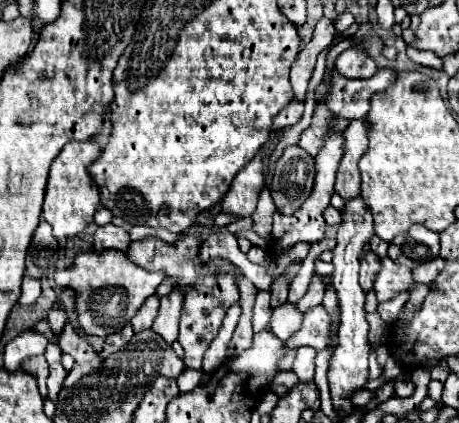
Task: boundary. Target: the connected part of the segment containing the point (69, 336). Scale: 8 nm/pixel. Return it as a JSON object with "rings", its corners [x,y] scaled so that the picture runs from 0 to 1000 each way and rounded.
{"rings":[[[85,757],[76,771],[72,771],[76,785],[94,790],[107,799],[107,809],[124,809],[124,818],[133,823],[133,832],[142,837],[155,837],[163,846],[163,865],[159,875],[146,884],[142,903],[137,903],[137,922],[163,913],[185,884],[194,884],[198,875],[211,875],[220,870],[224,861],[224,846],[216,842],[216,832],[194,813],[194,804],[185,799],[185,790],[176,790],[168,775],[159,775],[150,761],[142,766],[137,785],[133,790],[115,790],[111,785],[111,771],[102,757]]]}

